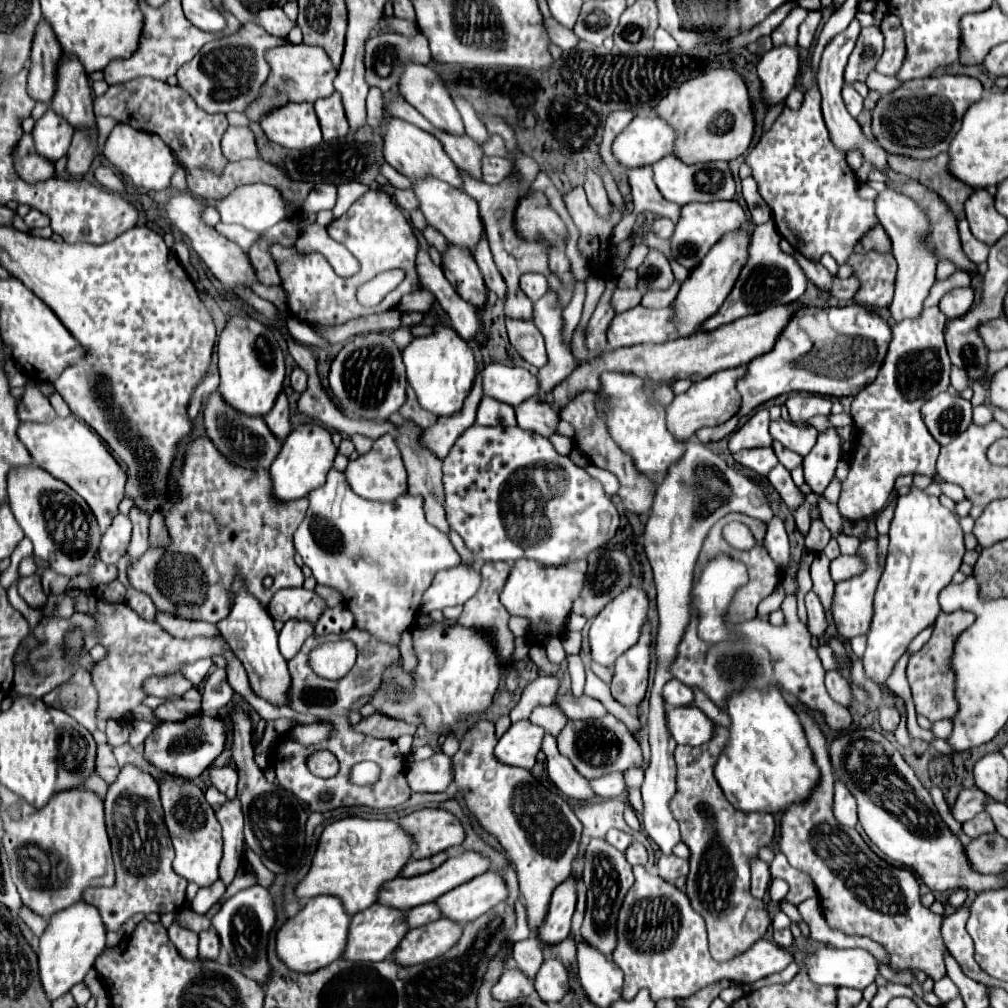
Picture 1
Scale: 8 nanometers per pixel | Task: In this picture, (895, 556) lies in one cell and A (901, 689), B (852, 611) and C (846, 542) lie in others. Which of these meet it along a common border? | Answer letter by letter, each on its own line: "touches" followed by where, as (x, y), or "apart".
A: touches (893, 668)
B: touches (873, 602)
C: apart

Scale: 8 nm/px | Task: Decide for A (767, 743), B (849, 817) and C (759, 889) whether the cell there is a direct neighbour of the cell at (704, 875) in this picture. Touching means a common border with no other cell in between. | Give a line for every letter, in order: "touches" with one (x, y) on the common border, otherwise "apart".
A: touches (724, 793)
B: apart
C: touches (749, 881)

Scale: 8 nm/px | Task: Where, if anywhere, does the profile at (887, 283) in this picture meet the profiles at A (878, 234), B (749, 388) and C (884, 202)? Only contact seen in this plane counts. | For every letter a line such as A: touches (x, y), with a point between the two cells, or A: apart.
A: touches (871, 251)
B: touches (866, 306)
C: touches (895, 276)

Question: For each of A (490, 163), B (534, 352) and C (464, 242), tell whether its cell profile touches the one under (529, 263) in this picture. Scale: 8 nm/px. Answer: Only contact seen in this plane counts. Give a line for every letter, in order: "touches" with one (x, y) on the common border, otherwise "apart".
A: touches (502, 179)
B: touches (517, 319)
C: touches (478, 209)

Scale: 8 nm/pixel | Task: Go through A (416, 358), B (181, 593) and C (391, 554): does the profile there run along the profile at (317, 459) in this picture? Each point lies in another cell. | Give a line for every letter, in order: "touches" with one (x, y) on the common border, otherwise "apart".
A: apart
B: touches (276, 495)
C: touches (322, 485)

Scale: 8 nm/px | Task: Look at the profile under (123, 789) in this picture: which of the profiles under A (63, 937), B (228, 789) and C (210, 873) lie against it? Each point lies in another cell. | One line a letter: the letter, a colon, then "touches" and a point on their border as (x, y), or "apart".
A: touches (97, 911)
B: apart
C: touches (169, 836)

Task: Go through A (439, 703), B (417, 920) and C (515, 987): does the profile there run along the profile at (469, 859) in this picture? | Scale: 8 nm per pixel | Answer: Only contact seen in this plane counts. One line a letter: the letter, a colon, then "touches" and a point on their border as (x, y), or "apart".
A: apart
B: touches (418, 905)
C: apart

